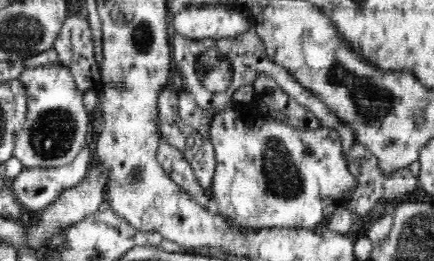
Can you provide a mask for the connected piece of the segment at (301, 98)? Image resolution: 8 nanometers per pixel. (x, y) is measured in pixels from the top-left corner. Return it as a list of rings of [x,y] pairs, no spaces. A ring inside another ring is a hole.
[[[255,29],[246,31],[244,35],[226,39],[220,37],[214,39],[196,39],[191,40],[174,31],[171,31],[169,42],[171,43],[171,59],[174,68],[182,74],[183,88],[194,94],[196,103],[202,110],[208,110],[208,113],[214,112],[214,115],[222,113],[232,105],[232,94],[240,85],[253,85],[253,81],[260,75],[271,77],[276,85],[280,86],[290,97],[293,97],[299,104],[306,106],[319,119],[321,126],[334,127],[342,140],[342,149],[350,149],[352,145],[358,145],[354,131],[350,127],[342,124],[322,104],[322,101],[315,97],[309,89],[304,89],[284,67],[278,64],[272,64],[263,51],[261,39],[255,35]]]

